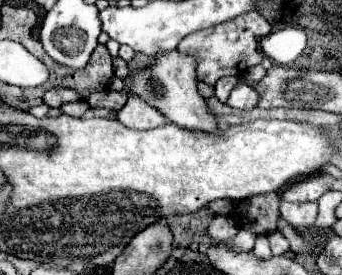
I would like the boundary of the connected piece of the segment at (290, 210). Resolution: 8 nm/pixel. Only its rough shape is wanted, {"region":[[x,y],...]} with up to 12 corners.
{"region":[[281,201],[281,217],[299,227],[317,219],[317,203]]}

